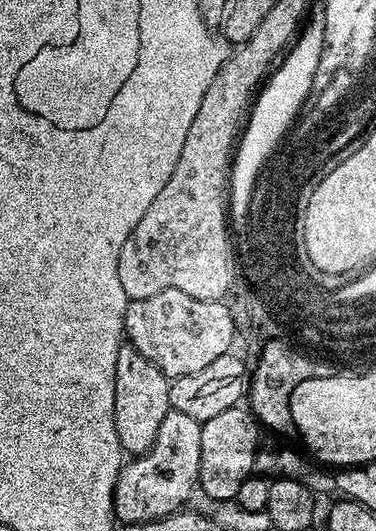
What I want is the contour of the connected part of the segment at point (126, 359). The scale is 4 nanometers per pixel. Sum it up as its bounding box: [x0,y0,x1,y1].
[114,346,170,457]

